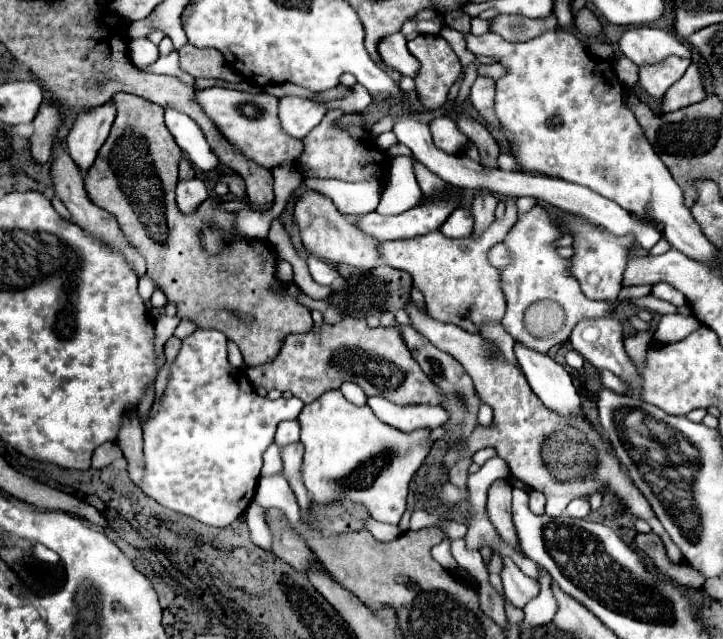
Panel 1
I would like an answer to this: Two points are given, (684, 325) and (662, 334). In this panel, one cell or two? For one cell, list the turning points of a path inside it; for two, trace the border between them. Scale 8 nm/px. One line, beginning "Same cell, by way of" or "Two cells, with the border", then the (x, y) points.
Same cell, by way of (673, 324)

